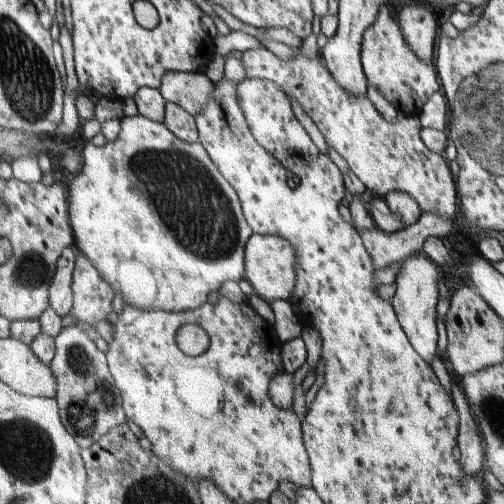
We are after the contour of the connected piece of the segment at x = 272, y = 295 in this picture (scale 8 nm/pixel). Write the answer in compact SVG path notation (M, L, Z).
M253 234L247 242L247 276L254 292L261 298L272 303L275 300L291 300L298 287L299 278L299 248L291 244L285 236Z

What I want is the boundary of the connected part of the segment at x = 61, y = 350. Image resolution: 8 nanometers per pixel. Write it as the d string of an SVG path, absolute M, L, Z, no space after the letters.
M77 325L65 327L56 338L56 353L50 364L57 378L57 396L63 424L74 435L82 448L97 444L113 428L125 424L126 410L106 354L101 352L93 337Z

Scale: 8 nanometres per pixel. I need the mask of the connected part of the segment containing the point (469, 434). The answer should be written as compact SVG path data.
M456 385L451 386L450 396L459 416L457 427L457 448L460 452L459 466L467 476L480 474L484 445L477 424L471 416L469 404L467 404L461 388Z

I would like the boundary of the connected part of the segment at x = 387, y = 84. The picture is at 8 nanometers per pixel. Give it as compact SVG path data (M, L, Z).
M385 4L379 6L375 24L367 29L362 42L362 63L365 69L368 83L377 90L379 94L396 111L405 116L418 117L422 106L427 99L439 88L435 70L430 62L419 60L418 56L406 43L405 37L389 13Z

